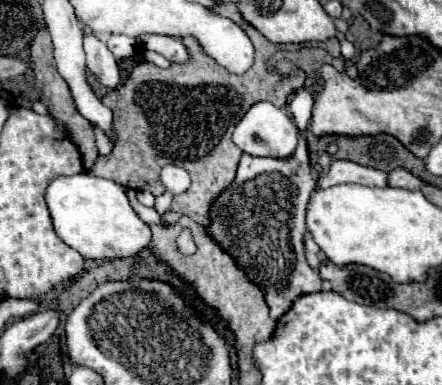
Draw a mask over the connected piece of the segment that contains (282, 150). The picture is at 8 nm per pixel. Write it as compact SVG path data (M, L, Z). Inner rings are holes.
M268 101L254 103L234 129L234 143L244 153L258 157L290 157L290 153L294 153L296 149L296 137L298 137L298 129L290 119L290 115L286 113L286 109L274 107Z

